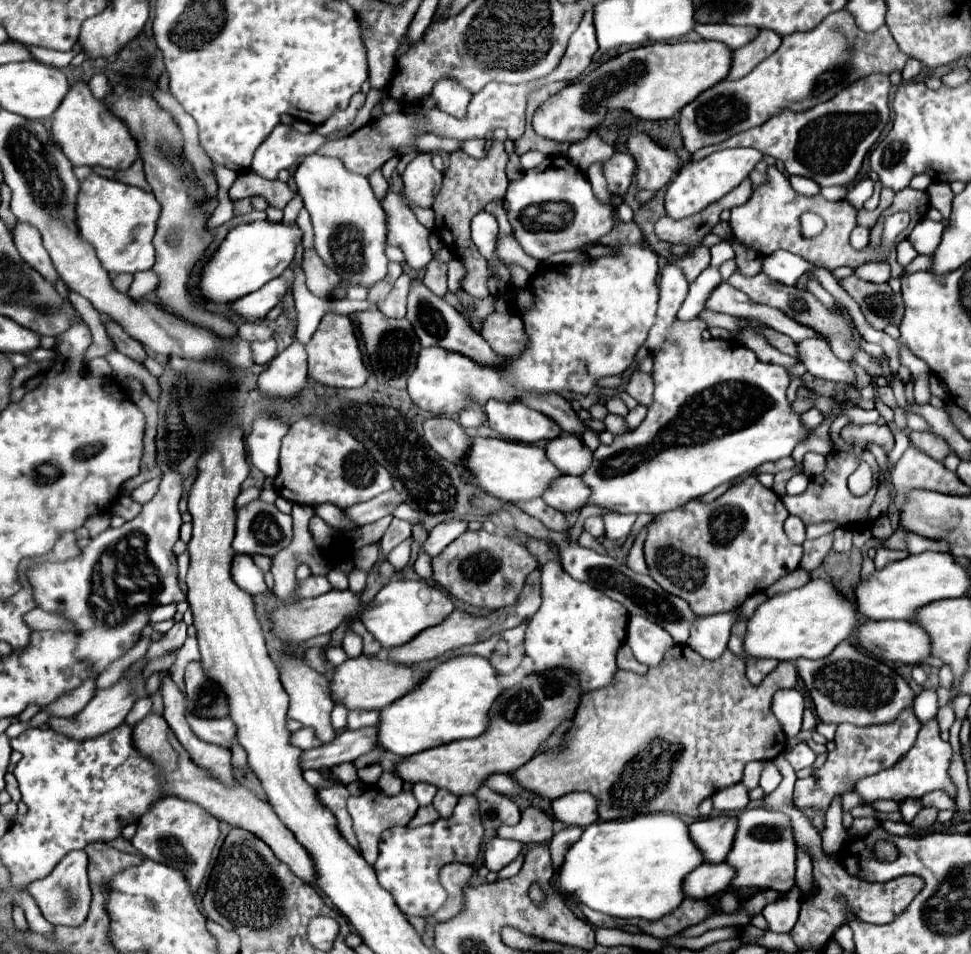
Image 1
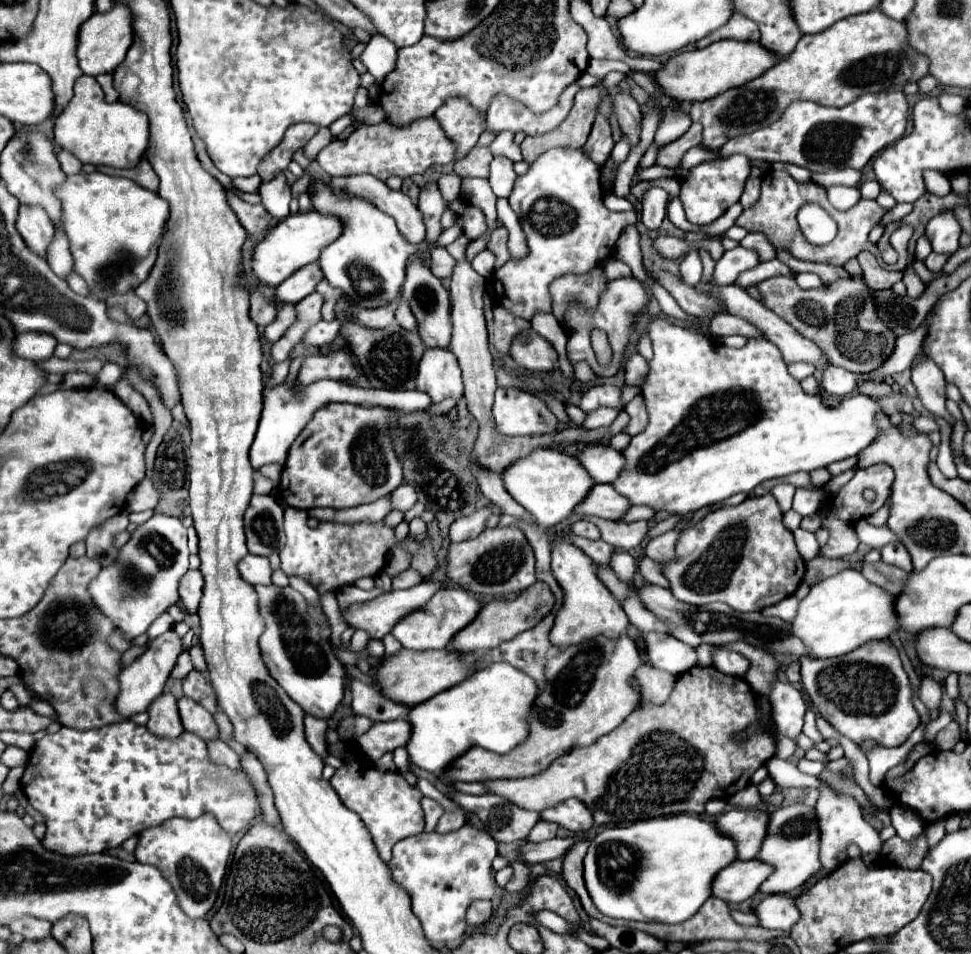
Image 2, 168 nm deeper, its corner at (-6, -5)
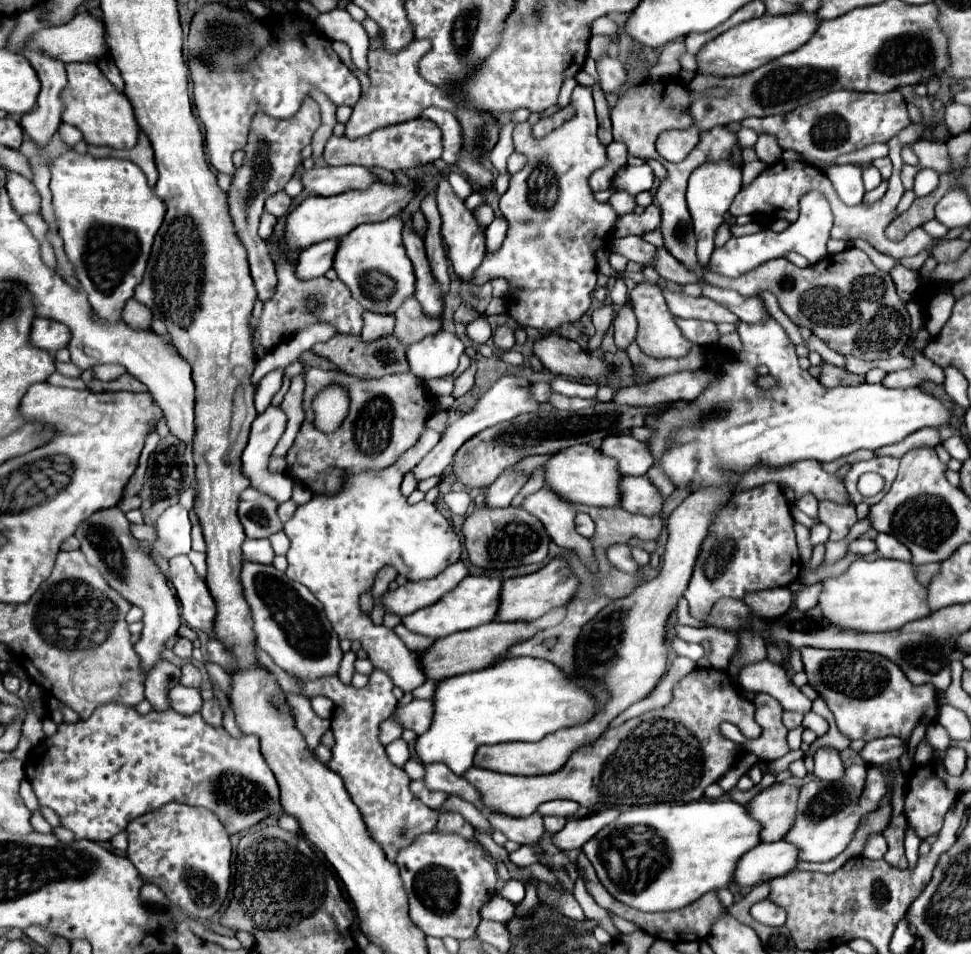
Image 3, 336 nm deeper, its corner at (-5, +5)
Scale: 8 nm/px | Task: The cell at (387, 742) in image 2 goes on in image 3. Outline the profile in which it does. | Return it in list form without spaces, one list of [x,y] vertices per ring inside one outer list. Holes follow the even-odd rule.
[[[410,701],[408,705],[398,705],[394,715],[400,721],[402,729],[412,729],[416,735],[424,733],[432,721],[432,701]]]

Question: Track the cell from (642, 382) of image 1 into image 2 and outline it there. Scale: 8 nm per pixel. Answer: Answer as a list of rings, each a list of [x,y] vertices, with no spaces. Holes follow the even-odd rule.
[[[639,353],[629,355],[627,361],[625,361],[625,383],[627,383],[627,385],[637,385],[637,387],[641,387],[641,385],[645,383],[647,371],[649,371],[647,361],[645,361]]]

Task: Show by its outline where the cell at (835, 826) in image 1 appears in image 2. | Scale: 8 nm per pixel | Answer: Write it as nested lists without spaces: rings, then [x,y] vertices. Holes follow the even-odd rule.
[[[769,895],[753,911],[759,919],[759,925],[771,931],[789,931],[799,919],[799,911],[791,897]]]

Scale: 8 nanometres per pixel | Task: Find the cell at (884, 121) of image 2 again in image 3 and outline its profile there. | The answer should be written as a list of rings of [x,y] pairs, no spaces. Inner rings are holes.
[[[832,91],[808,105],[796,107],[790,113],[770,115],[770,117],[748,117],[740,127],[752,129],[758,135],[772,135],[782,149],[792,149],[800,153],[808,163],[812,161],[834,161],[840,155],[862,149],[864,145],[876,141],[890,141],[896,133],[908,127],[908,107],[902,93],[858,93],[858,91]]]

